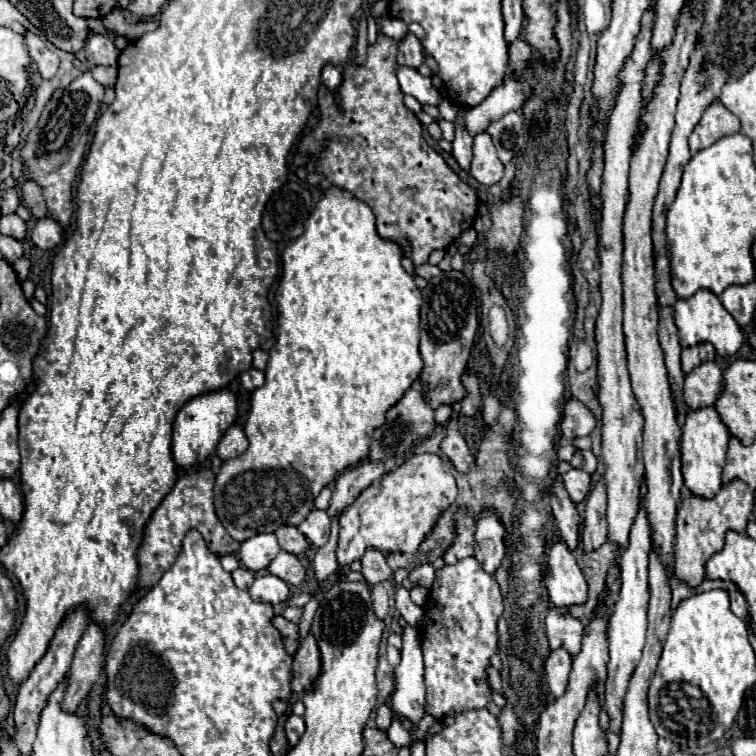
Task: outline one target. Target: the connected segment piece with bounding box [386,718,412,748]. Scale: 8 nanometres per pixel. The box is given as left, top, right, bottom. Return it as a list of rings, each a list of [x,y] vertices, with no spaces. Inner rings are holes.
[[[394,718],[394,722],[390,724],[390,728],[388,728],[388,738],[390,738],[390,742],[396,746],[396,748],[402,748],[402,746],[408,746],[410,742],[412,742],[412,738],[410,738],[410,732],[406,732],[404,730],[404,726],[400,724],[400,720],[398,718]]]

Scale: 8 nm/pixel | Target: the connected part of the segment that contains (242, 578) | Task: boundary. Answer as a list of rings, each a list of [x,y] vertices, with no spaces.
[[[240,566],[238,570],[232,572],[232,578],[234,578],[234,584],[240,588],[240,590],[248,590],[252,586],[252,572],[244,566]]]

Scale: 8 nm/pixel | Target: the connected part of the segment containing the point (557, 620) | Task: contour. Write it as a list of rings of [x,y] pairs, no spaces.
[[[550,608],[546,616],[546,638],[552,650],[564,648],[574,658],[582,648],[582,636],[584,636],[582,620],[572,618],[562,608]]]

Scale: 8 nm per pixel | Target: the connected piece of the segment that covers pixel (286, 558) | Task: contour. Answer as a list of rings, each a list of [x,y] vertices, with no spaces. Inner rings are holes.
[[[280,550],[280,554],[268,564],[268,572],[282,578],[290,586],[298,586],[306,576],[306,570],[304,570],[302,562],[298,560],[298,556],[284,552],[284,550]]]

